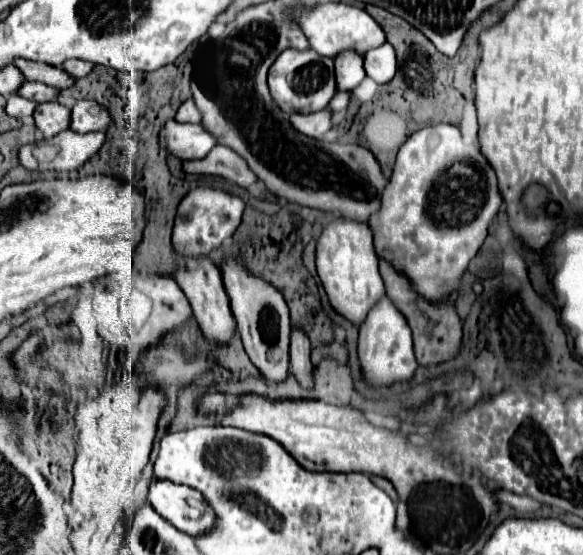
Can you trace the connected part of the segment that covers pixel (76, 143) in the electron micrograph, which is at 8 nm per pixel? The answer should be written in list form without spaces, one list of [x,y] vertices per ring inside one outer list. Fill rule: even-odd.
[[[64,130],[50,140],[38,140],[18,150],[18,162],[28,170],[76,170],[104,144],[104,132],[76,134]]]

